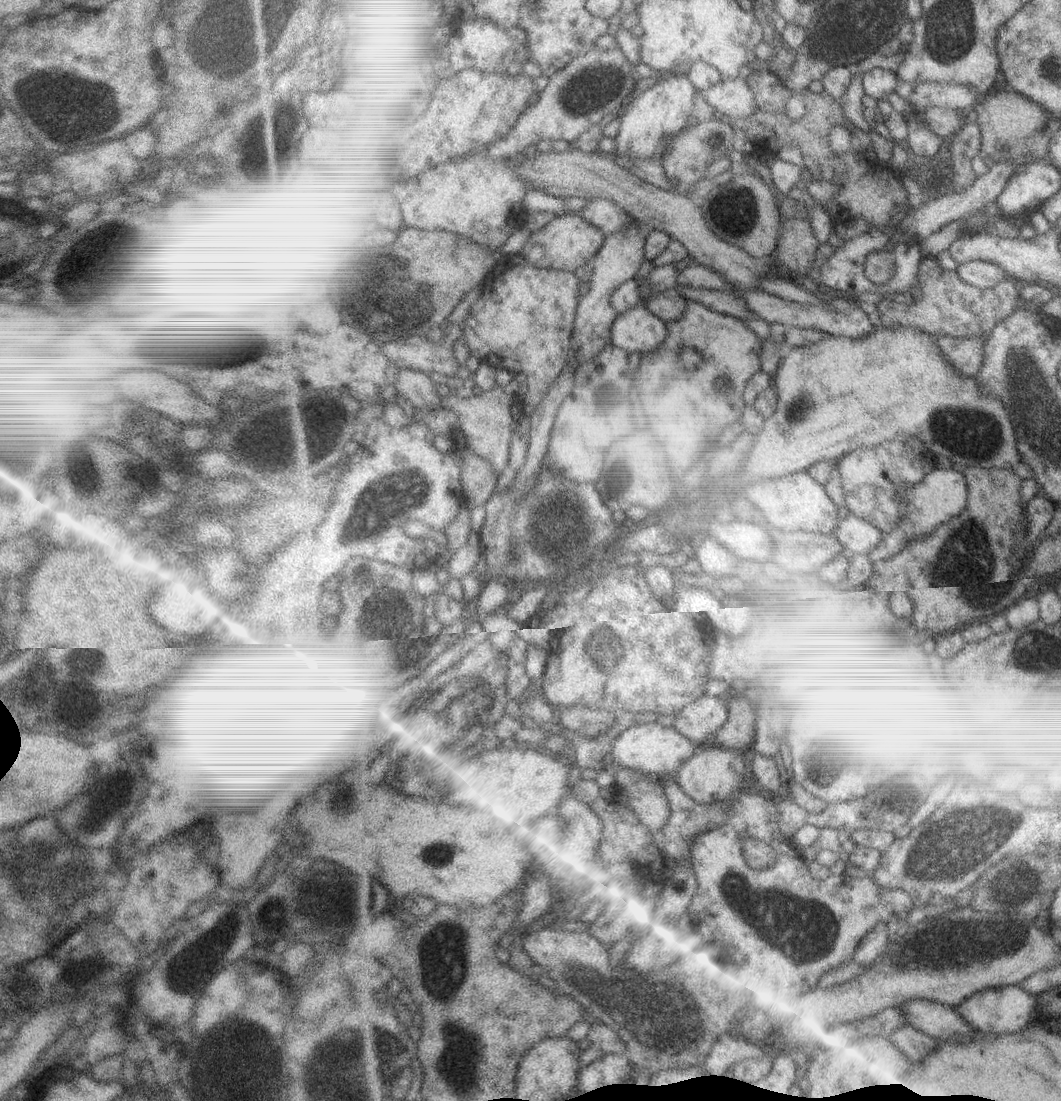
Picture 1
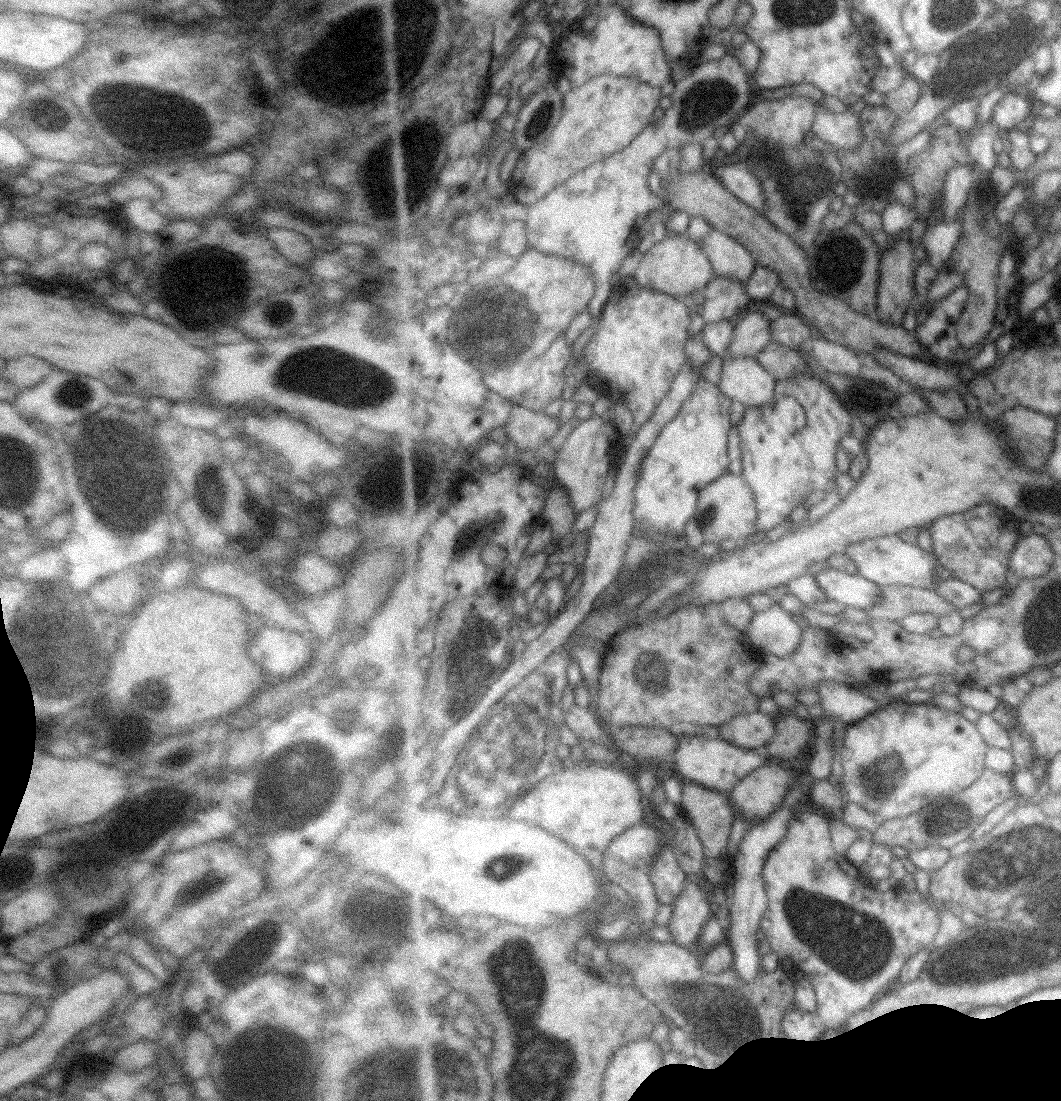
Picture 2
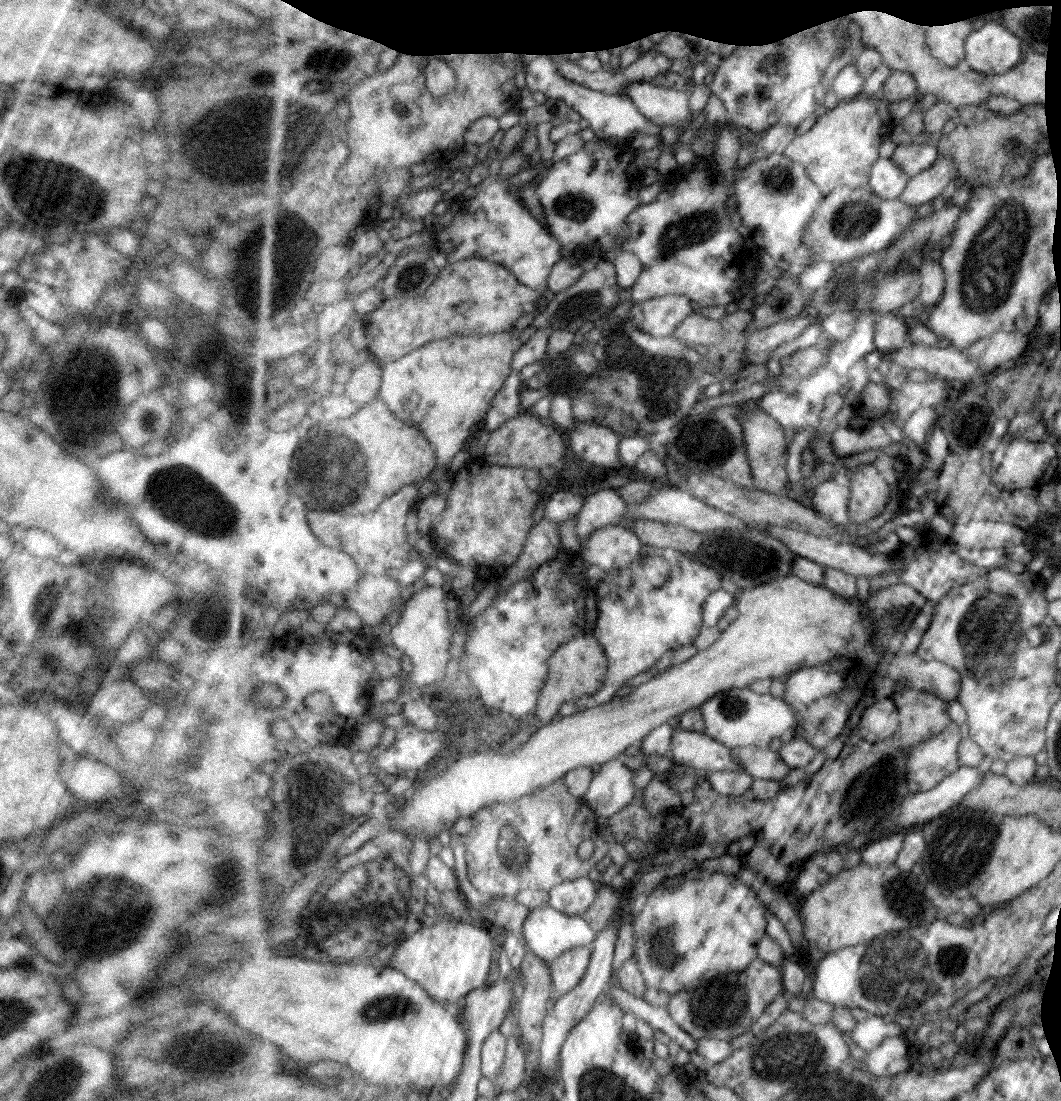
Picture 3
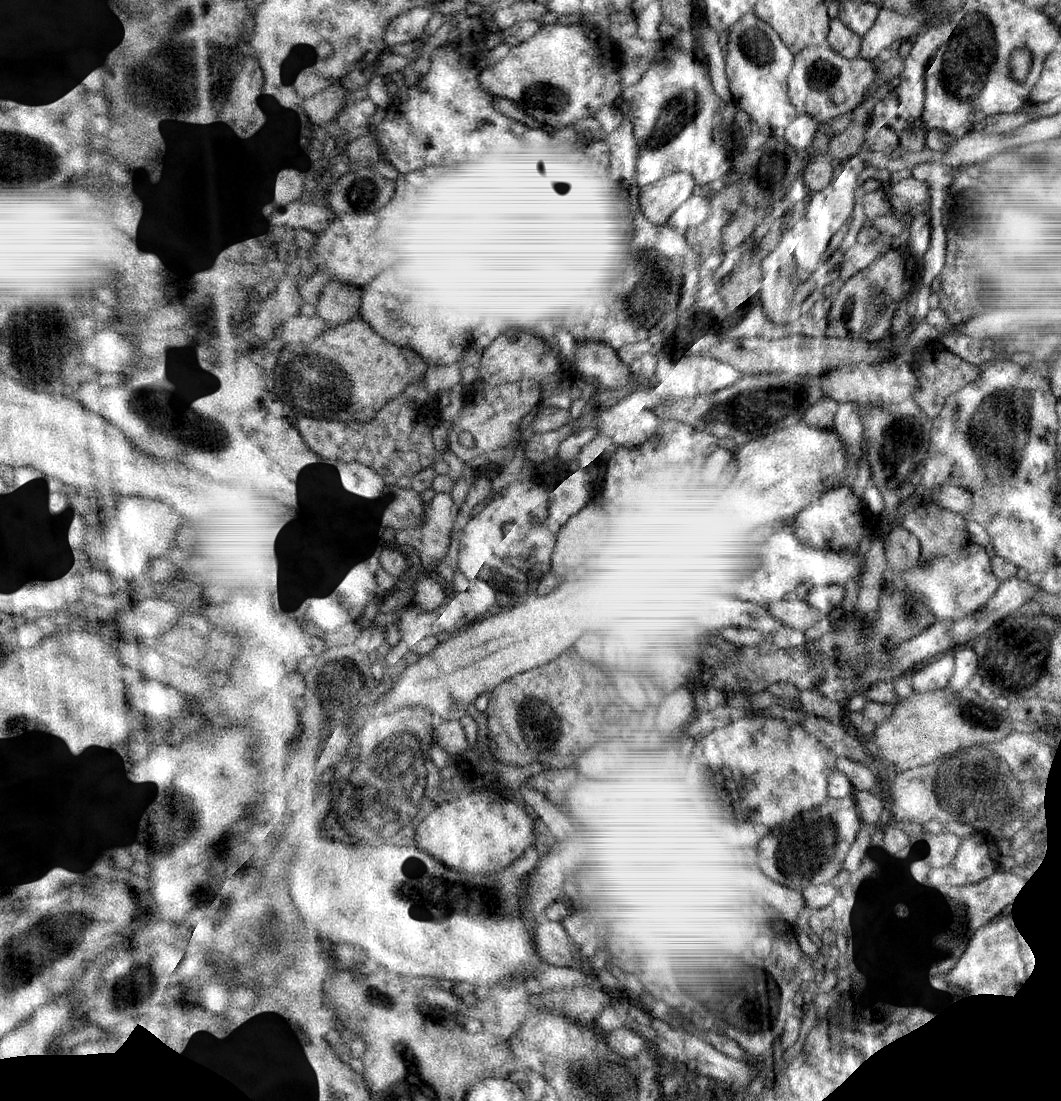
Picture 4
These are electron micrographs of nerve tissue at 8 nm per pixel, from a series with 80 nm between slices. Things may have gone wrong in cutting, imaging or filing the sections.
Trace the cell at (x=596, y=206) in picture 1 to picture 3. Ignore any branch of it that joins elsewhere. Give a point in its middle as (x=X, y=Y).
(x=597, y=444)

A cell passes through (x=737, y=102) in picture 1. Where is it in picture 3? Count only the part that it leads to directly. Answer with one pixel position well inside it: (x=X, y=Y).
(x=698, y=330)

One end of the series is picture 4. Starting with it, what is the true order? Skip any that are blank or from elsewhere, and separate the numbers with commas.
4, 3, 2, 1

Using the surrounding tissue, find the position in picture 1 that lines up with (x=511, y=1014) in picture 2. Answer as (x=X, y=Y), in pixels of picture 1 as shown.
(x=433, y=1002)

